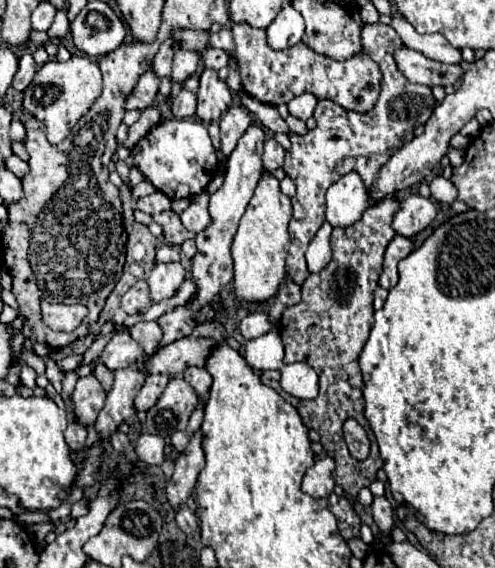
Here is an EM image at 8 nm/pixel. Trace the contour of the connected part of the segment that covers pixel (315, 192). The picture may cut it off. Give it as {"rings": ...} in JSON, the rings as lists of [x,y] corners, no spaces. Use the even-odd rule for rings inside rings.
{"rings":[[[364,24],[362,28],[362,50],[382,68],[382,92],[374,106],[374,112],[350,112],[332,100],[318,100],[314,118],[318,126],[306,136],[290,134],[292,150],[286,152],[284,170],[296,184],[296,196],[292,198],[294,216],[290,220],[290,248],[286,258],[286,271],[296,284],[302,284],[310,274],[306,268],[306,248],[324,224],[324,194],[326,190],[348,172],[358,172],[370,188],[380,166],[390,158],[390,154],[404,142],[414,138],[414,126],[426,124],[436,100],[430,86],[412,84],[398,68],[394,60],[396,48],[402,48],[400,36],[392,26],[386,24]]]}

